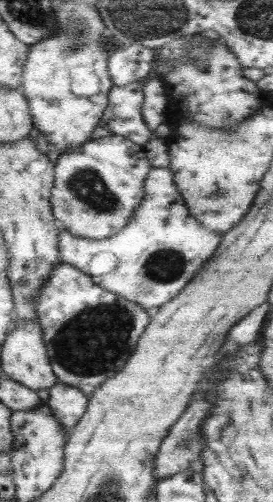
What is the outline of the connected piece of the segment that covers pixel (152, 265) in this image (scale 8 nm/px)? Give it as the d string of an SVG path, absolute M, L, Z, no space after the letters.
M153 167L149 169L141 185L143 198L141 198L140 205L133 210L133 216L127 220L125 227L113 236L105 239L80 238L60 228L57 231L60 261L68 263L88 275L93 283L101 286L105 291L112 292L131 303L136 303L144 310L159 307L173 299L186 283L189 283L192 275L212 256L213 251L220 245L222 235L205 230L193 216L189 215L171 175L167 168Z

